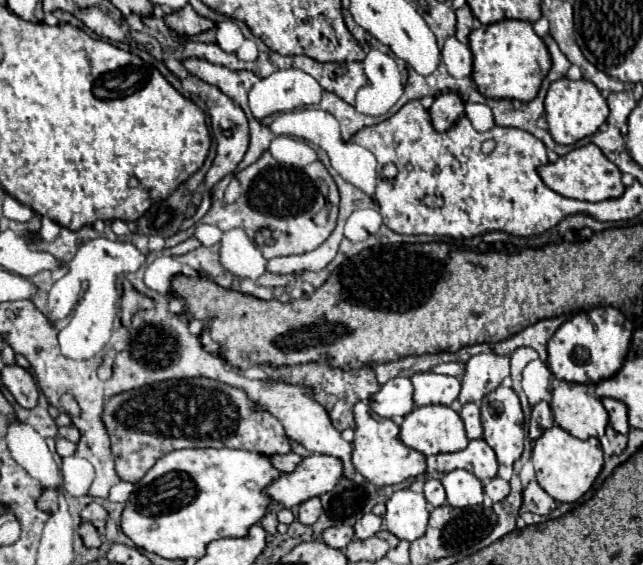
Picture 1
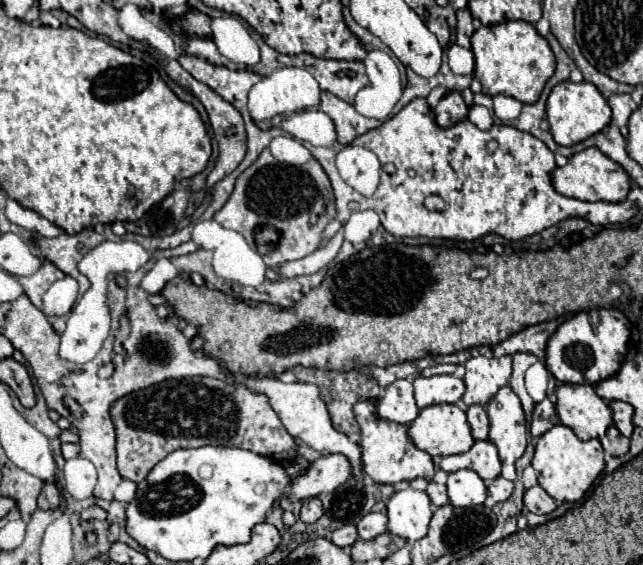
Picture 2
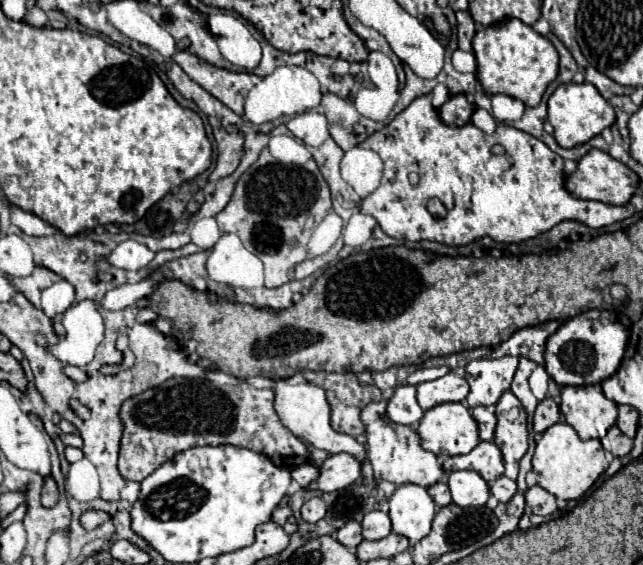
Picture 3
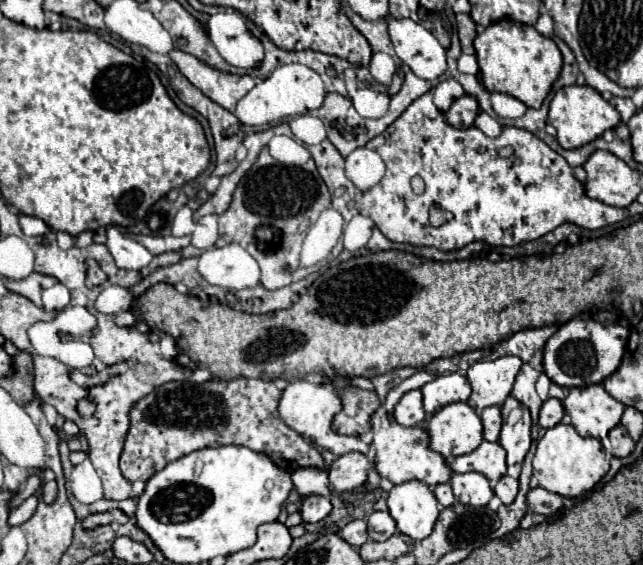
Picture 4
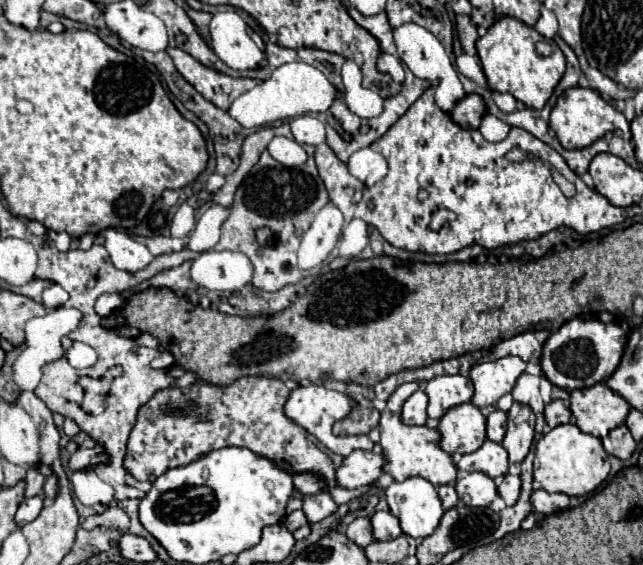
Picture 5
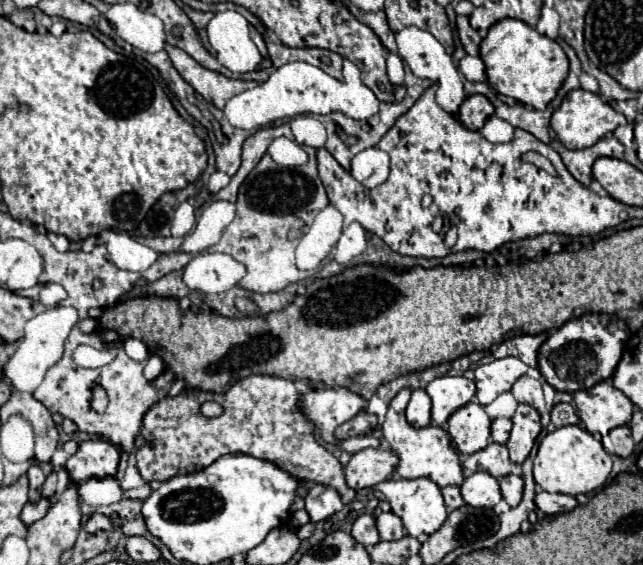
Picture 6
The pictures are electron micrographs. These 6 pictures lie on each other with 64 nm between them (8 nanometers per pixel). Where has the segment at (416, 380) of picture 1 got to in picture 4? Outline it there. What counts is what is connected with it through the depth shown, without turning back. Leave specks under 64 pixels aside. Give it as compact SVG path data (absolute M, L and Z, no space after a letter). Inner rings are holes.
M444 374L422 386L424 410L426 414L436 414L440 408L452 402L466 402L472 394L472 388L462 374Z

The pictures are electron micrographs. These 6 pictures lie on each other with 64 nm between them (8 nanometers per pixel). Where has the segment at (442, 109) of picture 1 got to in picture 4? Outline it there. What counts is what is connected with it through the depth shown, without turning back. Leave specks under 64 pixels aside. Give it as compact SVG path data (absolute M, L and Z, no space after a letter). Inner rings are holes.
M462 96L462 98L454 100L450 110L446 112L446 120L454 128L470 128L470 126L474 126L474 120L478 114L480 114L478 100L474 96Z

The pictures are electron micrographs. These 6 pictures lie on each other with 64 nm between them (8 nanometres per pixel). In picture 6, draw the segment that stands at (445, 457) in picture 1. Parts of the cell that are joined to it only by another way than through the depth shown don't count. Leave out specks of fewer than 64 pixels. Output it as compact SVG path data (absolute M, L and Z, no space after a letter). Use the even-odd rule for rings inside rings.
M488 444L484 450L470 454L464 460L464 470L466 472L478 472L484 470L496 478L504 478L512 472L512 462L508 458L508 448L502 444Z

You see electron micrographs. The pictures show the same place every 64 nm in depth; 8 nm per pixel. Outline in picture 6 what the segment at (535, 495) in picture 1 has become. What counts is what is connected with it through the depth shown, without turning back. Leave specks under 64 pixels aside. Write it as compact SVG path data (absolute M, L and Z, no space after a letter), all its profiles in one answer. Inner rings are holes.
M540 492L540 494L536 494L536 506L538 506L544 514L568 512L568 508L564 506L564 500L566 500L564 494L550 494L550 492Z

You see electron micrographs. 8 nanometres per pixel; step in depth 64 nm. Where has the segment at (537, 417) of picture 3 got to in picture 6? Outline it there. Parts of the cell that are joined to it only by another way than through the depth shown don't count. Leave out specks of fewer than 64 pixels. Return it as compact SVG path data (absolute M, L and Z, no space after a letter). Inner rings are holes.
M556 404L550 412L552 416L552 424L556 428L562 428L562 426L570 426L570 424L576 424L580 426L580 416L574 408L574 404Z

